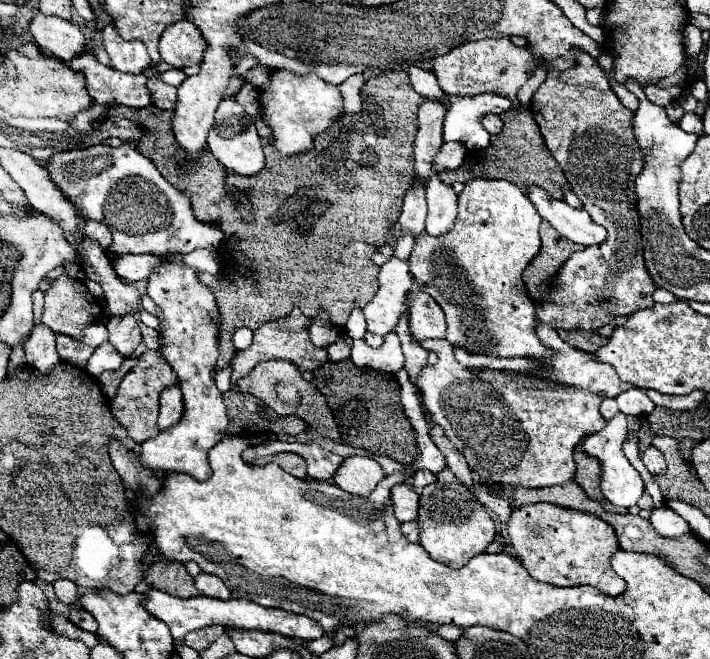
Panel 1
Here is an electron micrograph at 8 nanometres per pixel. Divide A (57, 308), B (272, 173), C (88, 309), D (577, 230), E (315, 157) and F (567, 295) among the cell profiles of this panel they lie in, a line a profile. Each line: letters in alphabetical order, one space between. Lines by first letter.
A C
B E
D
F

